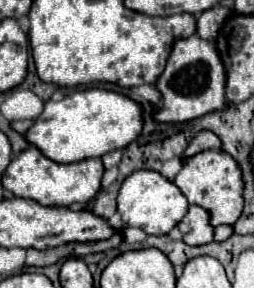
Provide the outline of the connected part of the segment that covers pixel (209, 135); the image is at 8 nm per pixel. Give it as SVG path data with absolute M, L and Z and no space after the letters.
M201 130L189 144L189 148L185 150L183 156L193 156L197 152L203 152L203 150L211 150L211 148L221 148L221 140L217 134L213 134L211 130Z

